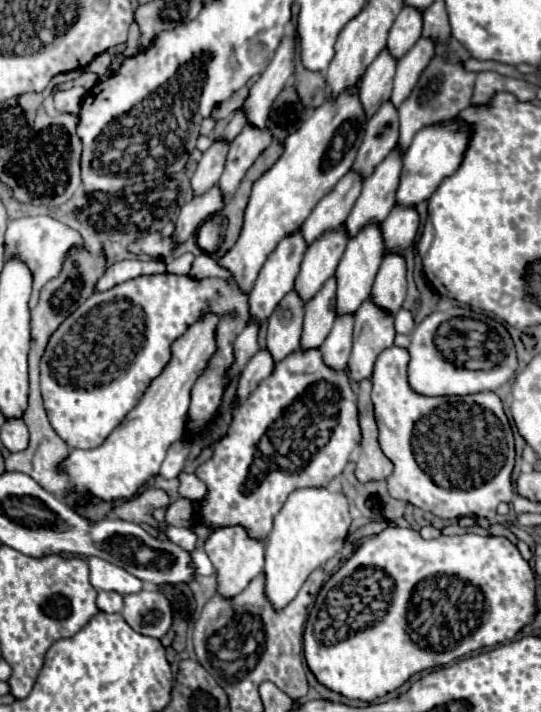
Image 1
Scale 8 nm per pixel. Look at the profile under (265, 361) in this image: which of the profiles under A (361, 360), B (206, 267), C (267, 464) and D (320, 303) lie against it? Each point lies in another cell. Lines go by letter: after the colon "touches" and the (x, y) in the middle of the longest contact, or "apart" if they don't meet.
A: apart
B: apart
C: touches (257, 384)
D: apart

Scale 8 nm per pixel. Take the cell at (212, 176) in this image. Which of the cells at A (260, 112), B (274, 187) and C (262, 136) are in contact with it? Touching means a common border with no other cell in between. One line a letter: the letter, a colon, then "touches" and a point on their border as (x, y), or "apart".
A: apart
B: apart
C: touches (224, 163)

